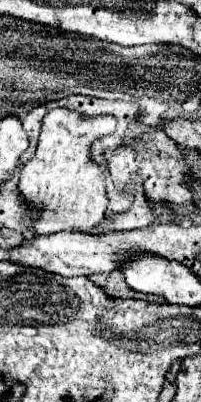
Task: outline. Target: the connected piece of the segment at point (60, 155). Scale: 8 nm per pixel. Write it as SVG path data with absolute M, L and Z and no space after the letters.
M56 108L46 114L38 150L20 172L20 198L36 210L34 220L24 218L20 222L22 228L34 236L48 236L54 232L86 232L104 220L108 204L104 194L106 174L90 162L88 152L96 138L110 134L114 128L116 118L112 116L82 118L66 108Z

